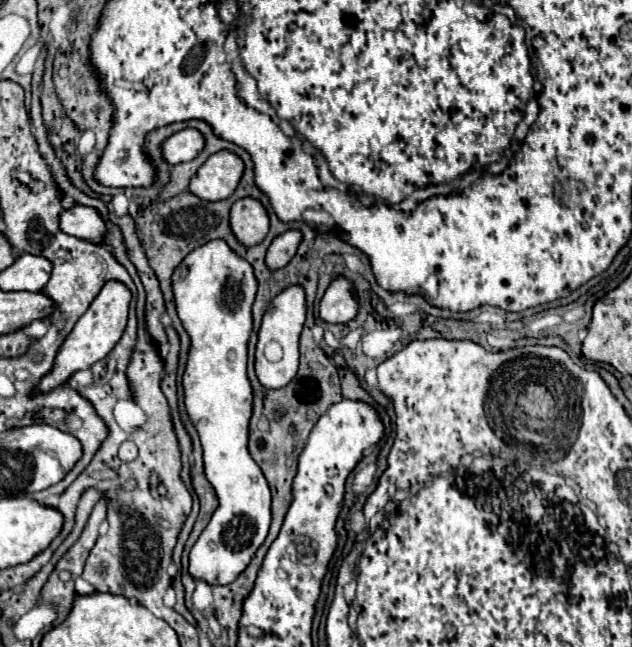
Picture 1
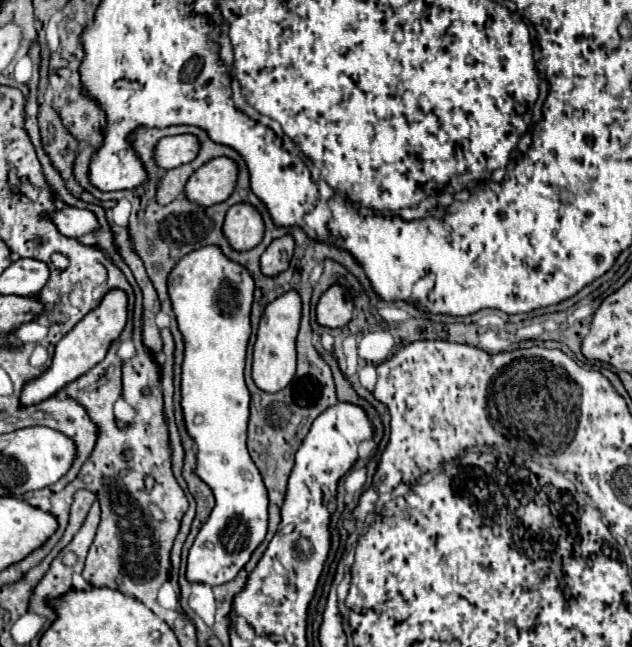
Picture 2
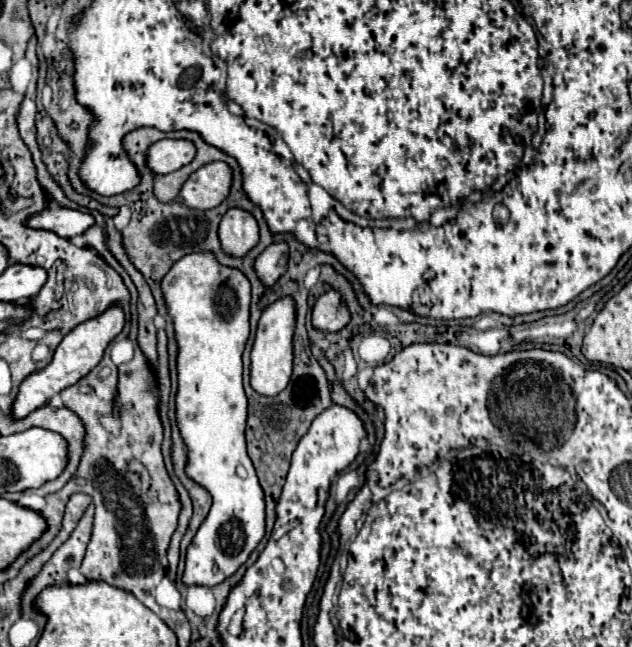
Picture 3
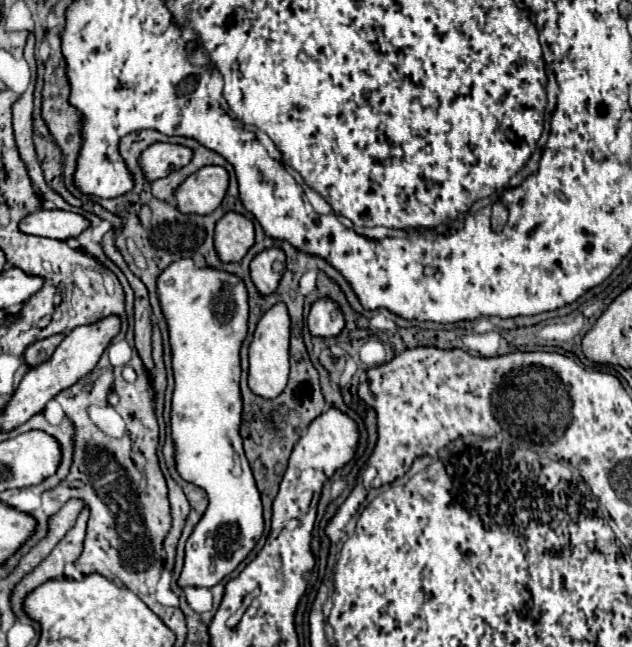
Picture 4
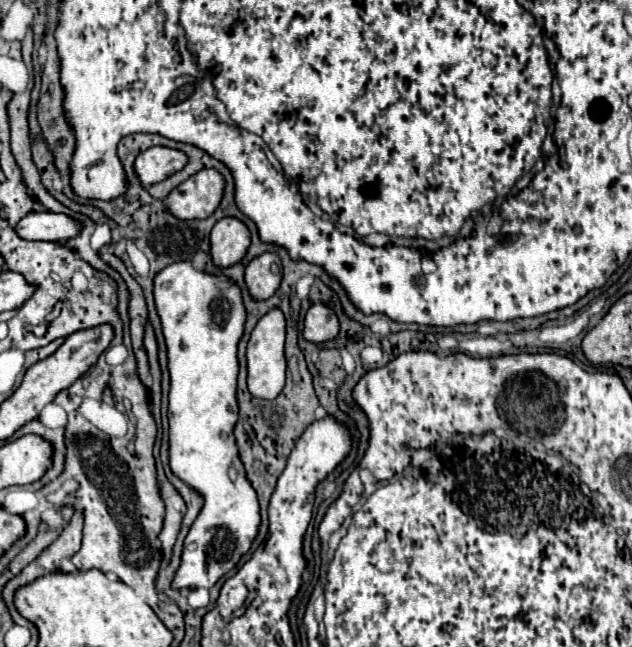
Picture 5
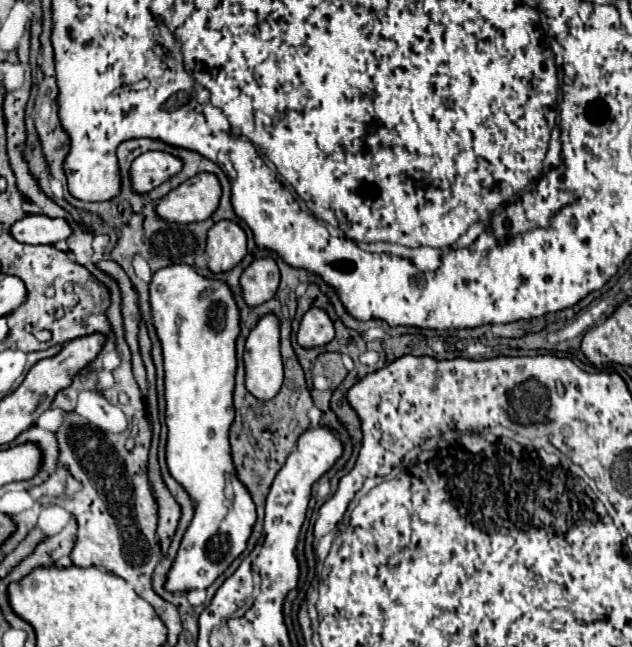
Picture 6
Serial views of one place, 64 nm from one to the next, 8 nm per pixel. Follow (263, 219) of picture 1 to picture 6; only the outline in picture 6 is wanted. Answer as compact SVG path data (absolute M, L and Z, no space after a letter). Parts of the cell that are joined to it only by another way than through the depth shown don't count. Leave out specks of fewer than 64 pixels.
M220 220L208 232L206 252L212 272L232 270L246 256L246 232L232 220Z

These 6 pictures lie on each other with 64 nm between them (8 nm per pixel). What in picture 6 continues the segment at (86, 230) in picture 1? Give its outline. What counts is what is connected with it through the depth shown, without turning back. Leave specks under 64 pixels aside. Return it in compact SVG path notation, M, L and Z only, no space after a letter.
M28 214L10 228L10 234L24 244L56 244L66 240L72 234L72 228L64 218Z

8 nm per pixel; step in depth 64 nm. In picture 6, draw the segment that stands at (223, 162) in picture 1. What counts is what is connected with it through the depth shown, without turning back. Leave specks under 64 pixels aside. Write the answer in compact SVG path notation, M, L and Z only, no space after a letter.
M202 172L188 178L162 200L158 200L156 212L160 218L170 222L200 222L214 214L220 202L220 194L222 188L216 174Z

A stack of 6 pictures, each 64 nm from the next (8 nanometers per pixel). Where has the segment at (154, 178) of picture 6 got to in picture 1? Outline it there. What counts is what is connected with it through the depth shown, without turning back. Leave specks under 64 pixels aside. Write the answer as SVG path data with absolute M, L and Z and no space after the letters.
M184 128L184 130L172 134L162 144L162 152L164 152L164 158L168 160L168 164L174 166L178 162L194 160L204 150L204 144L206 144L206 140L200 130Z

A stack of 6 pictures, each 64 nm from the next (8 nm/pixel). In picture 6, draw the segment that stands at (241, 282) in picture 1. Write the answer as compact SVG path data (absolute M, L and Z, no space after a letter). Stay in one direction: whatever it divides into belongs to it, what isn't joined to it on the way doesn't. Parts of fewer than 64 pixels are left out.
M172 264L158 270L150 282L150 304L154 326L164 350L166 372L166 424L168 446L166 462L170 474L184 486L190 498L196 502L194 520L190 522L178 556L168 572L166 590L182 592L194 588L208 588L248 546L248 538L256 524L256 504L248 496L248 488L240 484L236 466L232 460L232 448L228 440L230 426L234 422L234 376L236 376L236 338L240 334L240 312L230 286L224 280L206 280L188 264Z

